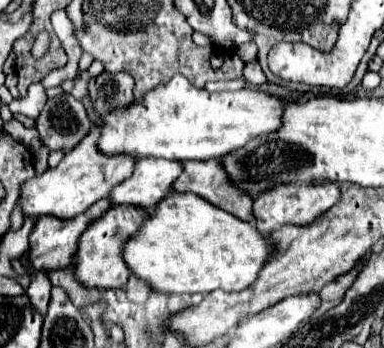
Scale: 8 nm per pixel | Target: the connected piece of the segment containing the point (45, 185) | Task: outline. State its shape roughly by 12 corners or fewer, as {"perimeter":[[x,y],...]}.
{"perimeter":[[98,127],[56,167],[22,183],[24,219],[74,219],[130,177],[102,157]]}

